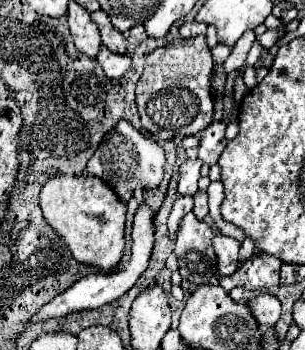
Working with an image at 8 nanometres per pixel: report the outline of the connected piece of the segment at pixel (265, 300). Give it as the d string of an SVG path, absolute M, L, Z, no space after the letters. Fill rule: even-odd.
M269 293L255 295L255 297L247 299L247 307L249 307L249 311L253 313L253 317L257 319L259 325L273 327L279 321L281 303L277 301L275 295L269 295Z

